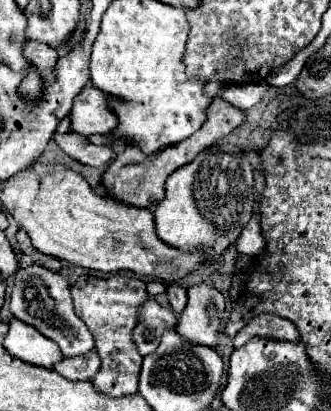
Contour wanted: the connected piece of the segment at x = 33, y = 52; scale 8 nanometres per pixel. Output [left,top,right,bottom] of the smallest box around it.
[24,40,56,82]

